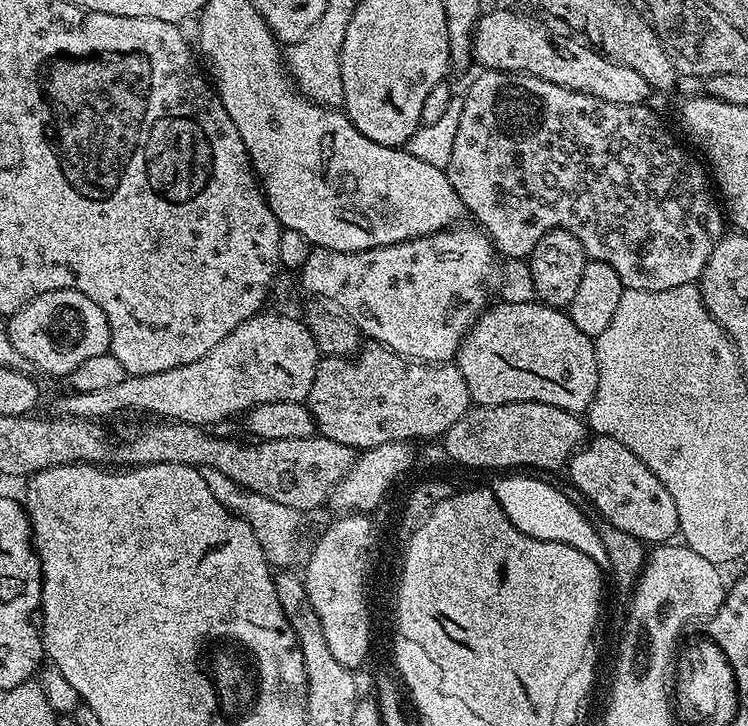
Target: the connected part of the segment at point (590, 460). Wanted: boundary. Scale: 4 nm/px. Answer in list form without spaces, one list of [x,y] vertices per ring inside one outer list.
[[[593,435],[584,447],[572,455],[566,465],[566,473],[572,484],[596,507],[595,511],[606,518],[618,530],[634,534],[634,538],[643,540],[645,545],[666,544],[677,539],[680,523],[678,506],[670,498],[670,490],[650,474],[642,458],[634,458],[622,442],[609,436]]]

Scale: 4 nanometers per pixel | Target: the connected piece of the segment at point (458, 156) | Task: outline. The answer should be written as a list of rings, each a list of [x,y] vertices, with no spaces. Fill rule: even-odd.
[[[484,70],[479,74],[481,76],[469,86],[468,93],[463,93],[462,118],[458,118],[458,134],[454,134],[454,154],[450,154],[446,171],[458,198],[464,203],[467,215],[469,217],[472,215],[477,220],[473,221],[492,240],[501,257],[527,258],[531,256],[534,246],[538,246],[538,242],[547,232],[561,228],[574,234],[574,238],[582,242],[589,260],[606,262],[606,266],[611,266],[617,272],[618,278],[622,278],[625,289],[661,292],[674,290],[674,286],[696,284],[699,281],[710,254],[714,254],[714,246],[721,236],[725,235],[726,216],[710,187],[709,177],[701,161],[699,159],[696,161],[690,153],[684,152],[683,146],[668,133],[667,126],[662,121],[656,120],[655,114],[650,110],[651,107],[643,104],[622,106],[614,102],[602,102],[602,98],[594,98],[590,94],[554,86],[554,82],[528,76],[525,72]]]

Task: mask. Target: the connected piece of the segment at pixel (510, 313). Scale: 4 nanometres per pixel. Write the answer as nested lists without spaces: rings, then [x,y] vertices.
[[[505,304],[480,313],[460,344],[458,367],[476,406],[542,402],[567,412],[587,413],[598,390],[598,358],[593,337],[582,334],[567,311],[548,304]]]

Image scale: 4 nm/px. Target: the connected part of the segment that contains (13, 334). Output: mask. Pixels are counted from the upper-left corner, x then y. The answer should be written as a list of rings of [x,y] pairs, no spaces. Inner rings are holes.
[[[63,288],[34,298],[22,310],[7,317],[8,334],[14,350],[31,362],[33,369],[41,368],[52,376],[67,377],[82,362],[106,354],[112,347],[110,326],[106,314],[86,294],[73,288]]]

